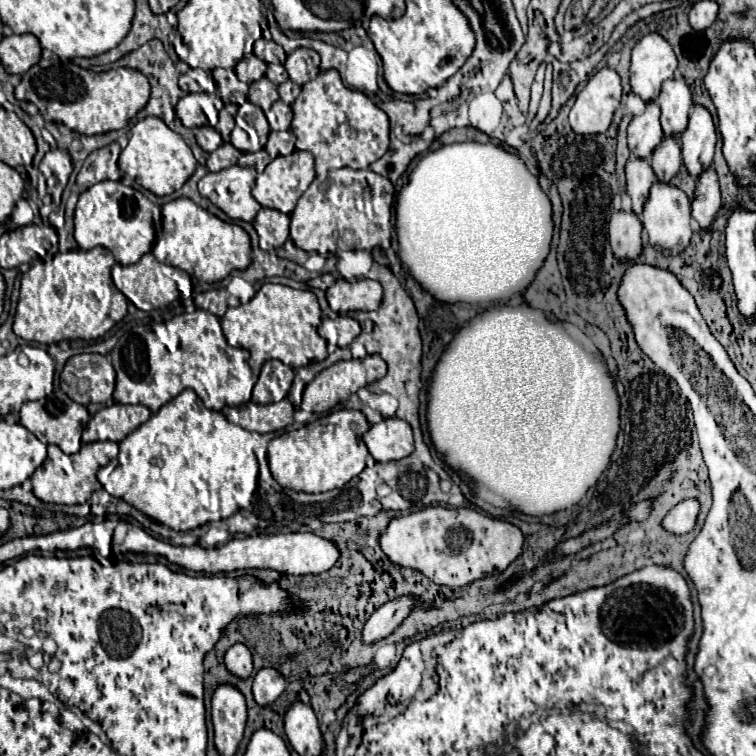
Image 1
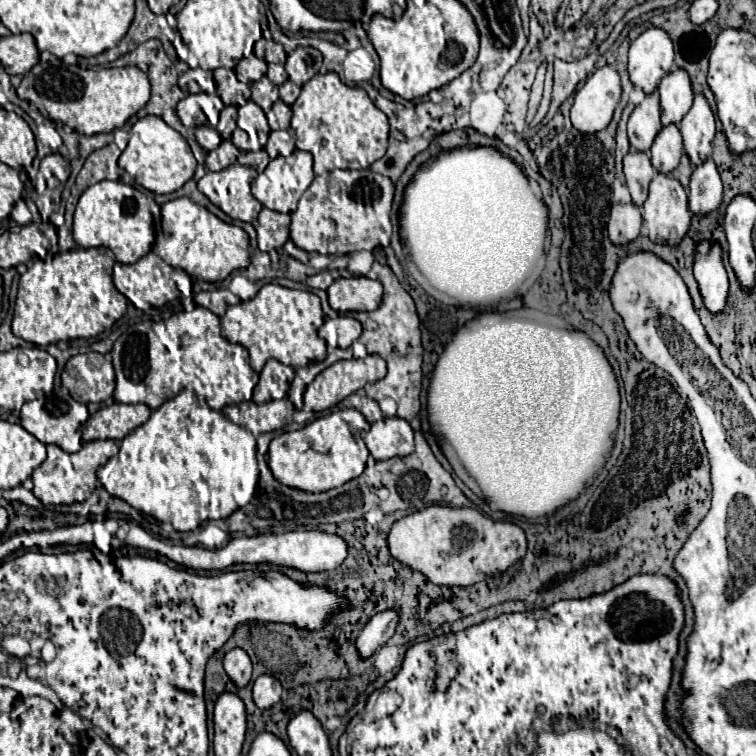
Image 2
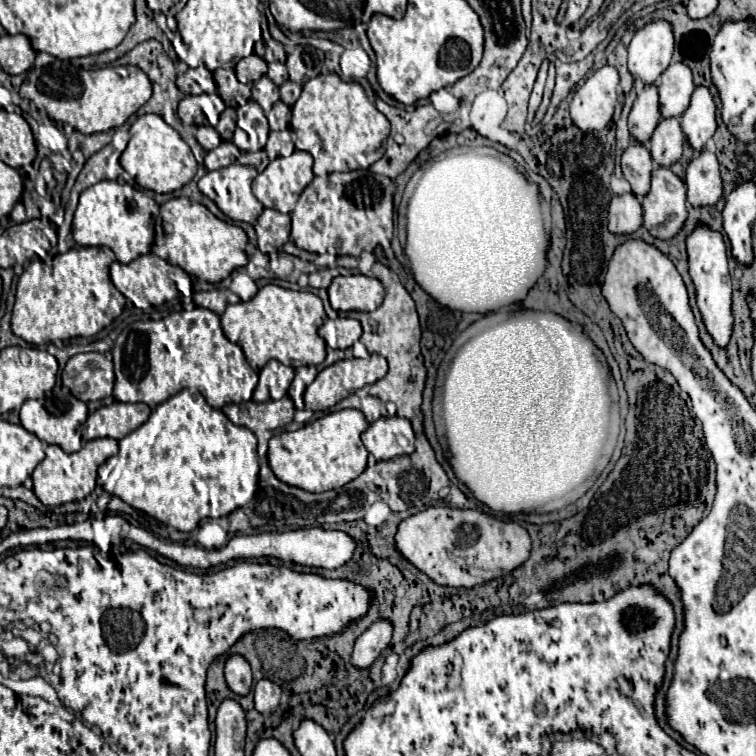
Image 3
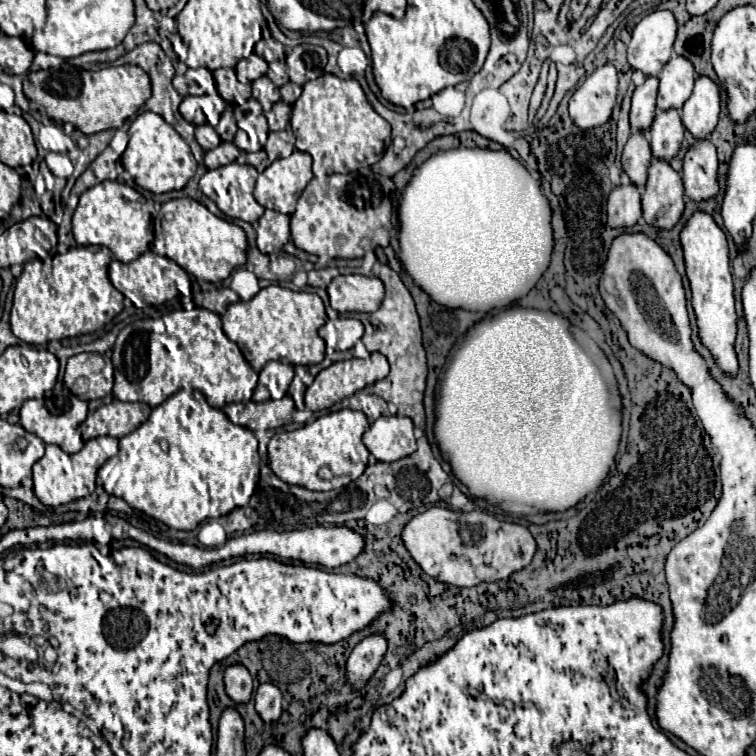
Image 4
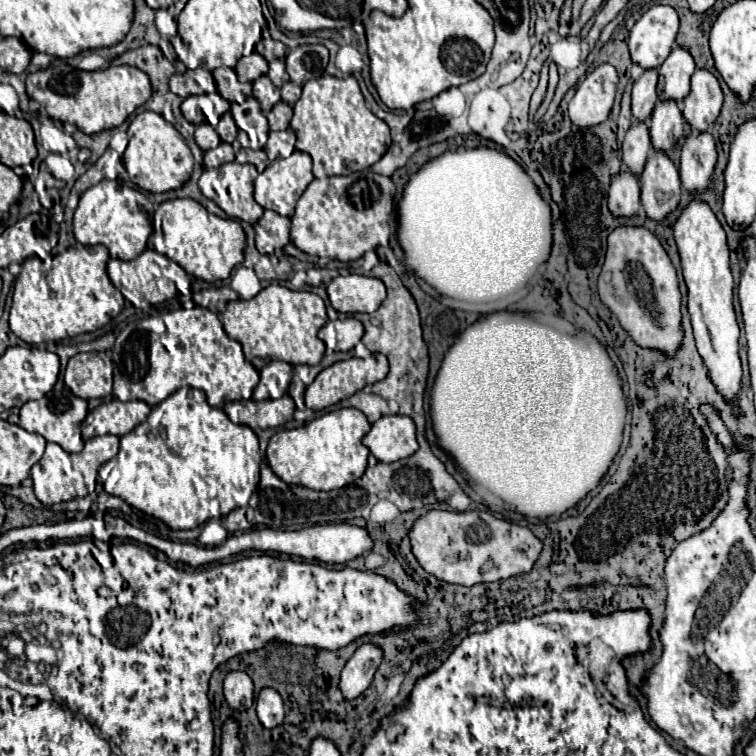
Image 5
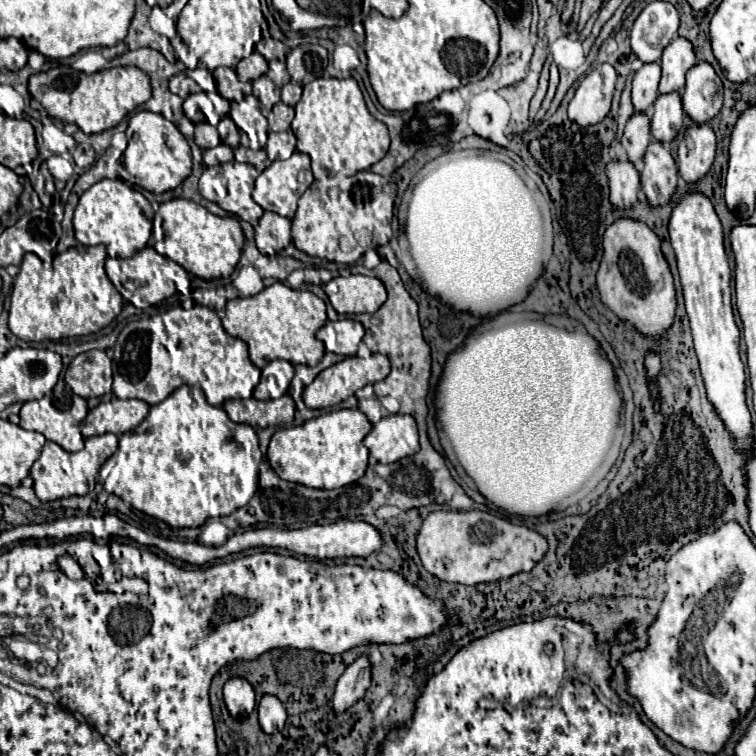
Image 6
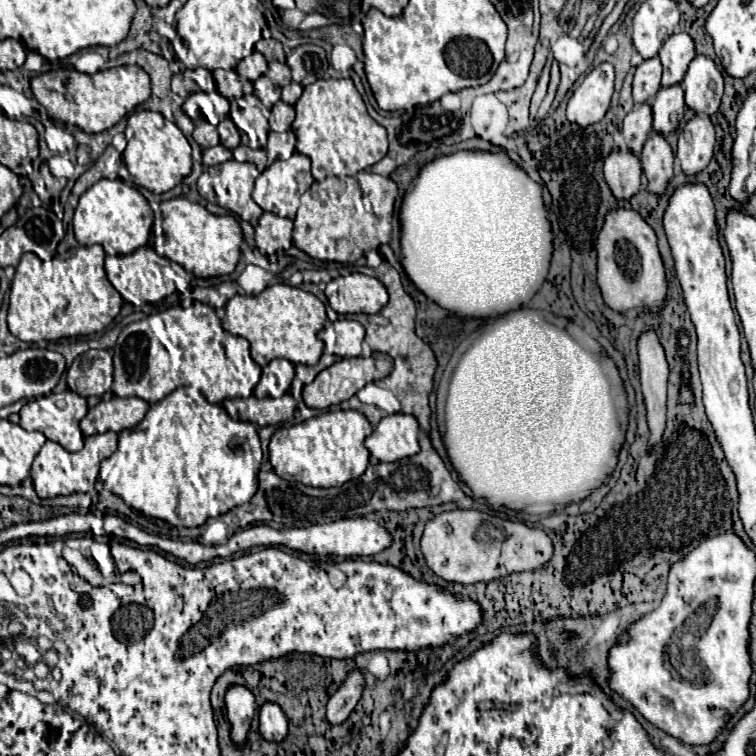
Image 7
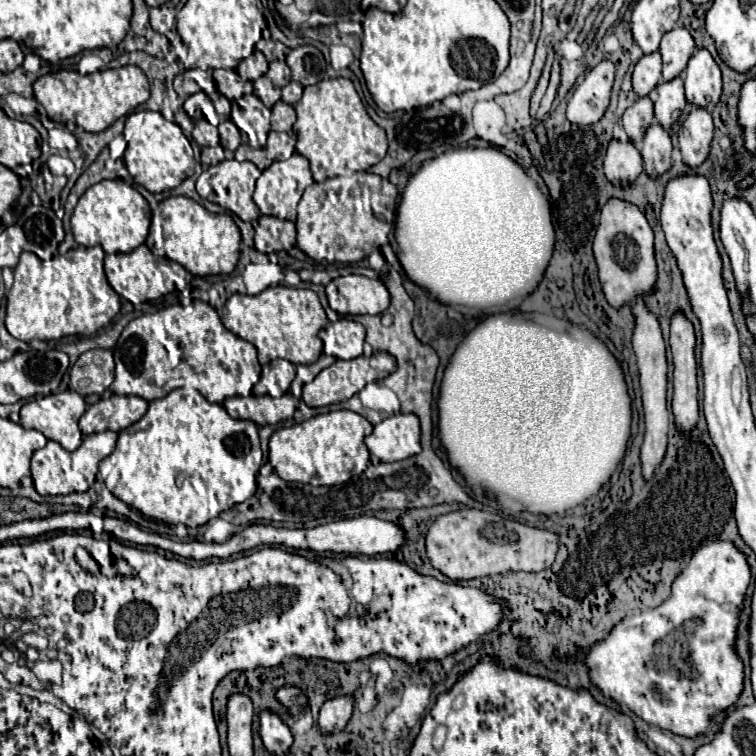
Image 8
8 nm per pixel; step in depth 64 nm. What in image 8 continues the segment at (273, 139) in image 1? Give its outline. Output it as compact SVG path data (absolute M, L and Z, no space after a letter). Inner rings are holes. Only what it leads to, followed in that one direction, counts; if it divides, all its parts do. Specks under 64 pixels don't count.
M270 131L265 148L269 160L283 161L295 152L296 135L293 132Z

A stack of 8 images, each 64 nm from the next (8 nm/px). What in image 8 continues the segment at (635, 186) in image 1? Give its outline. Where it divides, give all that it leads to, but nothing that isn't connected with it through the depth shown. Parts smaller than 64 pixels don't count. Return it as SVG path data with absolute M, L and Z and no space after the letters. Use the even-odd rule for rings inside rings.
M648 96L638 98L622 116L622 124L624 130L628 134L628 140L634 146L640 146L640 140L644 138L644 132L648 130L648 126L652 126L654 120L654 108L652 108L652 100Z

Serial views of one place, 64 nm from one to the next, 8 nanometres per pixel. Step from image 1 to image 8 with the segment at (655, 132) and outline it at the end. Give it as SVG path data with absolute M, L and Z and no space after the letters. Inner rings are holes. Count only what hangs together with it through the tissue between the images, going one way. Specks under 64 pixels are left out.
M658 52L646 54L638 60L632 74L632 88L636 96L648 96L662 80L662 58Z

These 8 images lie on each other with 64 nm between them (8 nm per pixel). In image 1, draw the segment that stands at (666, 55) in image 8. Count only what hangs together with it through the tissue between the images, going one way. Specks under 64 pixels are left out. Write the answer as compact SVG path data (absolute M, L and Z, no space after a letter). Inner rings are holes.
M682 78L666 80L658 96L658 106L662 110L662 130L666 136L680 136L688 126L688 110L692 106L690 88Z

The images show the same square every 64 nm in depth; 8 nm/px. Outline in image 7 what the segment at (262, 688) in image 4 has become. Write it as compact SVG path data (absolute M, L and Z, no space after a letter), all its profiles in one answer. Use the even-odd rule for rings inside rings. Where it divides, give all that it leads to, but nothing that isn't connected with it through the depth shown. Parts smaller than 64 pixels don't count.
M264 702L260 708L260 734L266 740L284 740L288 734L288 718L278 704Z

